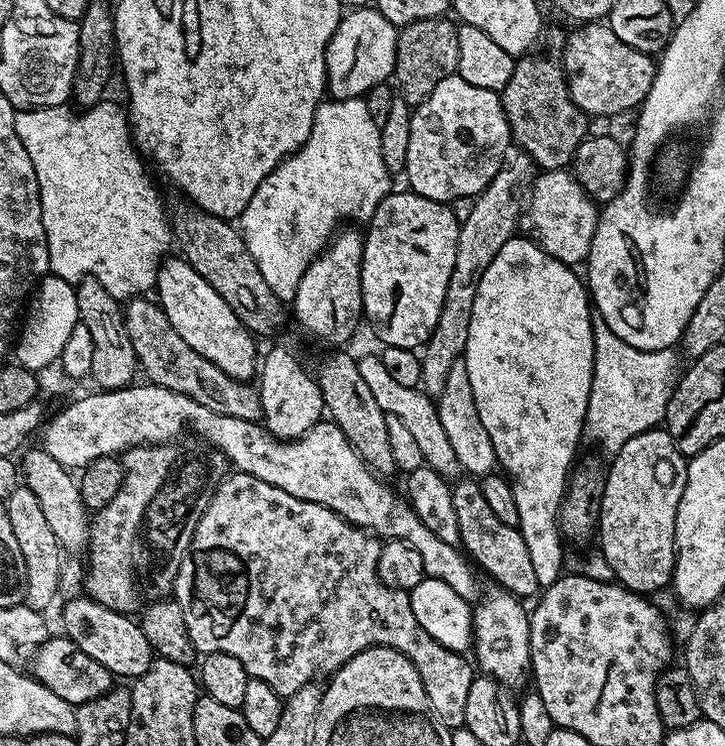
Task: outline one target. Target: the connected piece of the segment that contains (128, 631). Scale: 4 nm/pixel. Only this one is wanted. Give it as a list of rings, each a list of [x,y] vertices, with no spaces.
[[[79,594],[64,608],[63,635],[69,636],[82,650],[82,654],[90,654],[100,665],[106,666],[113,677],[128,676],[135,678],[146,674],[152,665],[154,653],[150,642],[146,642],[146,634],[142,634],[139,623],[131,615],[115,612]]]

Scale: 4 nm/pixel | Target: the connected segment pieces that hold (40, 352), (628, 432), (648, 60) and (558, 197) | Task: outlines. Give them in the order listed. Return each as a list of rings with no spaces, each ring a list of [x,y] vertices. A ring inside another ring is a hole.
[[[51,274],[45,276],[36,285],[27,301],[26,311],[23,313],[22,323],[14,340],[15,363],[37,374],[43,373],[43,368],[48,368],[51,364],[53,367],[59,361],[74,326],[79,323],[78,298],[73,281],[63,280]]]
[[[599,314],[593,315],[592,334],[594,336],[594,374],[590,382],[590,402],[584,419],[584,436],[587,439],[597,440],[600,443],[601,453],[614,454],[622,450],[622,446],[626,446],[630,438],[649,432],[652,428],[665,423],[668,396],[671,395],[674,381],[678,376],[676,356],[672,348],[638,350],[622,342],[622,338],[618,338],[618,334],[614,334],[614,330],[606,326],[606,322]]]
[[[584,22],[573,32],[567,33],[564,41],[564,54],[562,67],[564,77],[568,79],[568,89],[574,98],[574,102],[585,112],[588,117],[596,116],[620,116],[623,112],[639,109],[644,103],[646,94],[650,94],[652,83],[656,77],[657,61],[649,53],[642,50],[634,50],[634,46],[626,46],[618,34],[609,28],[604,22]]]
[[[559,168],[553,172],[541,171],[536,180],[532,183],[532,190],[526,197],[526,207],[523,216],[520,217],[519,231],[527,239],[532,240],[546,254],[558,258],[558,262],[569,266],[583,265],[590,254],[590,242],[594,242],[594,230],[596,223],[600,221],[600,213],[596,201],[582,190],[582,186],[577,182],[571,171]]]

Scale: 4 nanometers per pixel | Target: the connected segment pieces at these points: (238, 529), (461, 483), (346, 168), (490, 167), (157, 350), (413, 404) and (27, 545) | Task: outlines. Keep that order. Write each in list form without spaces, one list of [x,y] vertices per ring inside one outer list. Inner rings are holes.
[[[233,471],[231,475],[221,484],[215,485],[212,501],[194,530],[194,538],[178,566],[176,575],[174,598],[178,606],[182,606],[182,618],[186,618],[186,630],[190,634],[193,649],[200,654],[221,652],[230,654],[230,658],[238,658],[238,662],[242,662],[251,679],[266,682],[270,690],[274,690],[282,698],[287,698],[298,690],[302,690],[302,686],[313,683],[319,672],[325,672],[325,674],[337,672],[347,660],[354,658],[362,650],[393,648],[406,654],[406,658],[414,662],[414,670],[418,670],[418,678],[422,678],[422,686],[426,686],[426,698],[430,698],[430,706],[436,717],[449,730],[464,727],[466,698],[470,694],[470,686],[474,679],[473,661],[467,655],[446,650],[442,642],[434,642],[434,638],[430,638],[430,634],[426,634],[426,630],[418,626],[418,618],[414,618],[414,606],[410,606],[409,593],[402,591],[401,588],[386,586],[378,578],[378,554],[381,541],[371,532],[365,532],[363,528],[356,528],[350,522],[346,522],[337,512],[326,506],[306,502],[302,498],[294,498],[294,494],[286,494],[286,490],[278,490],[278,486],[270,486],[270,482],[262,482],[262,478],[245,472]]]
[[[460,478],[452,489],[454,498],[454,514],[458,517],[460,544],[463,551],[474,561],[481,573],[489,572],[499,587],[511,592],[517,598],[535,597],[541,591],[538,578],[534,575],[534,565],[530,559],[530,550],[526,550],[526,542],[519,528],[506,526],[491,512],[486,498],[482,495],[479,483],[472,478]]]
[[[325,99],[316,108],[314,126],[310,138],[303,148],[293,152],[281,162],[272,173],[254,190],[254,198],[238,218],[238,227],[244,233],[244,241],[258,262],[258,270],[266,278],[266,286],[274,290],[279,300],[292,302],[296,299],[298,282],[311,266],[312,261],[328,247],[330,237],[337,231],[343,220],[371,221],[378,206],[393,191],[393,177],[382,162],[380,125],[370,118],[366,102],[359,100]]]
[[[458,74],[442,78],[438,86],[421,104],[415,105],[410,122],[410,146],[406,153],[403,175],[408,176],[407,187],[422,198],[451,202],[463,196],[477,197],[481,190],[498,174],[504,165],[504,155],[512,144],[512,131],[506,122],[500,92],[482,90],[482,86],[470,86]]]
[[[133,298],[123,305],[126,334],[134,346],[139,371],[143,375],[145,372],[151,383],[186,394],[186,398],[194,398],[198,406],[206,406],[206,410],[214,410],[214,414],[259,421],[264,414],[259,391],[249,381],[235,380],[230,378],[230,374],[218,370],[218,366],[202,358],[198,350],[190,350],[190,346],[182,342],[178,330],[170,326],[159,303],[148,299],[152,298]]]
[[[373,354],[373,356],[364,357],[361,355],[358,363],[362,379],[366,382],[366,387],[370,389],[370,394],[374,394],[378,406],[382,406],[385,414],[398,418],[410,429],[410,435],[417,440],[418,447],[422,450],[425,465],[444,477],[459,477],[462,469],[458,457],[454,454],[454,449],[450,447],[450,441],[446,439],[446,433],[442,431],[442,421],[438,418],[438,410],[433,399],[420,388],[398,386],[398,382],[394,382],[394,378],[390,378],[386,366],[382,366],[379,355]]]
[[[21,486],[10,494],[6,501],[10,526],[14,526],[14,538],[18,541],[18,550],[22,550],[22,562],[26,562],[26,594],[24,603],[35,612],[44,612],[56,600],[56,591],[60,588],[60,575],[64,572],[64,560],[58,538],[50,530],[45,515],[31,490]]]

